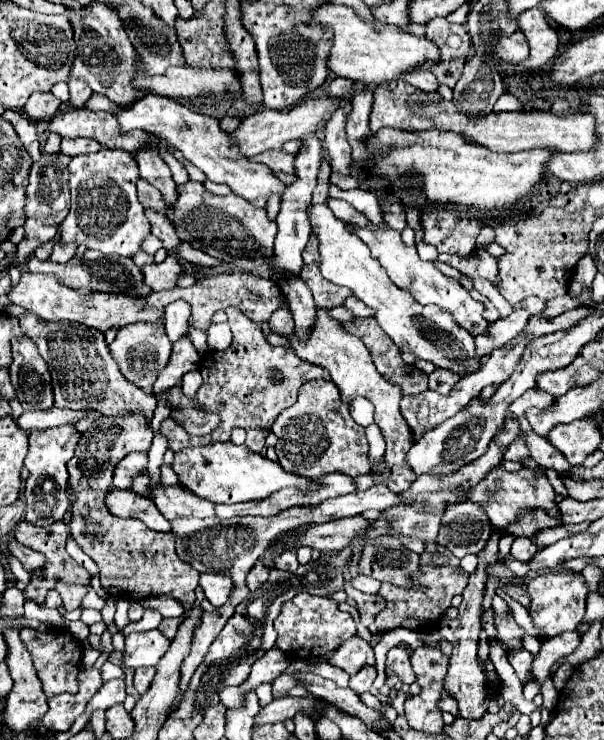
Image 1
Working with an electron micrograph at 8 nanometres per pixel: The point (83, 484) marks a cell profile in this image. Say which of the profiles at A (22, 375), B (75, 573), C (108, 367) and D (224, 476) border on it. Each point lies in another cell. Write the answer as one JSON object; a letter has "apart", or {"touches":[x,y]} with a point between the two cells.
{"A":"apart","B":{"touches":[68,528]},"C":{"touches":[128,414]},"D":"apart"}

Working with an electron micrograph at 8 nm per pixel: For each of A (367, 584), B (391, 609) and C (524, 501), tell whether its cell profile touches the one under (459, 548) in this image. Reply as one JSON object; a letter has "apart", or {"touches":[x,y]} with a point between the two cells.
{"A":"apart","B":{"touches":[448,549]},"C":{"touches":[482,509]}}

